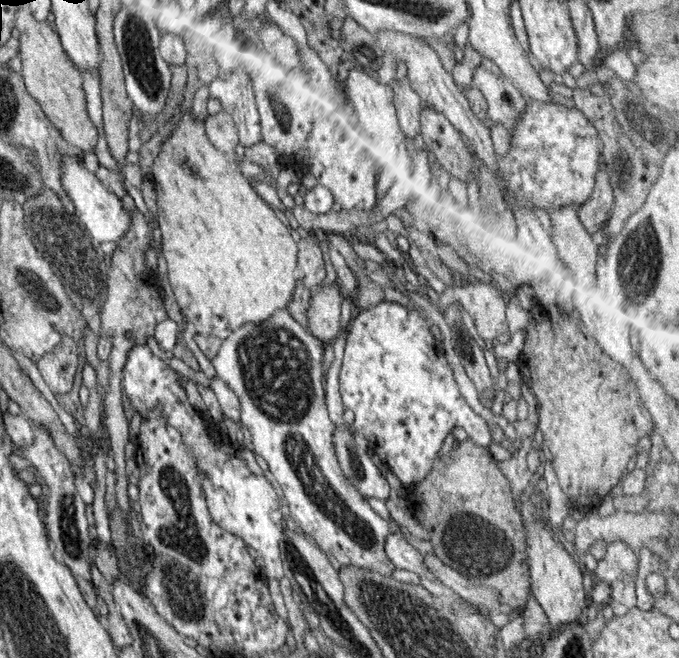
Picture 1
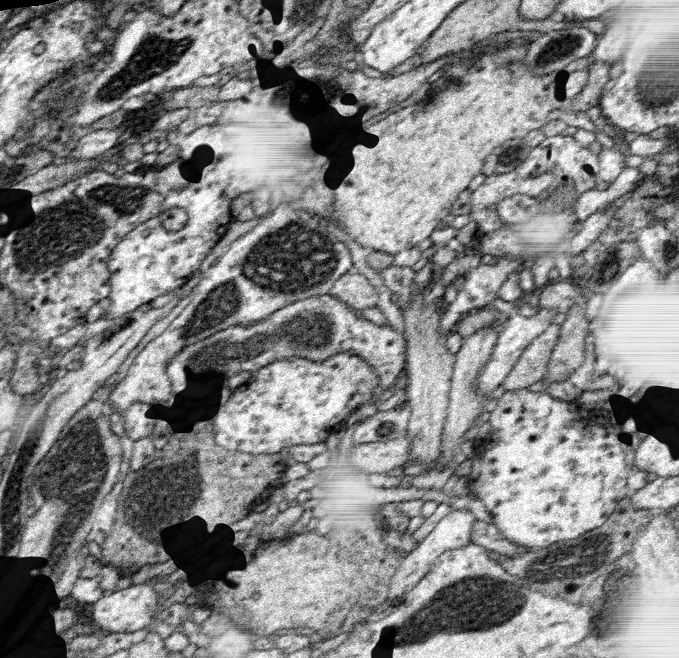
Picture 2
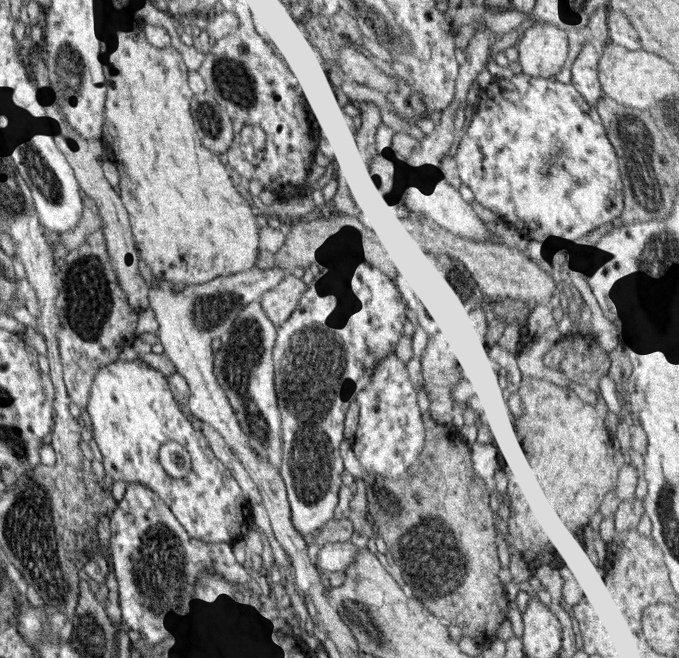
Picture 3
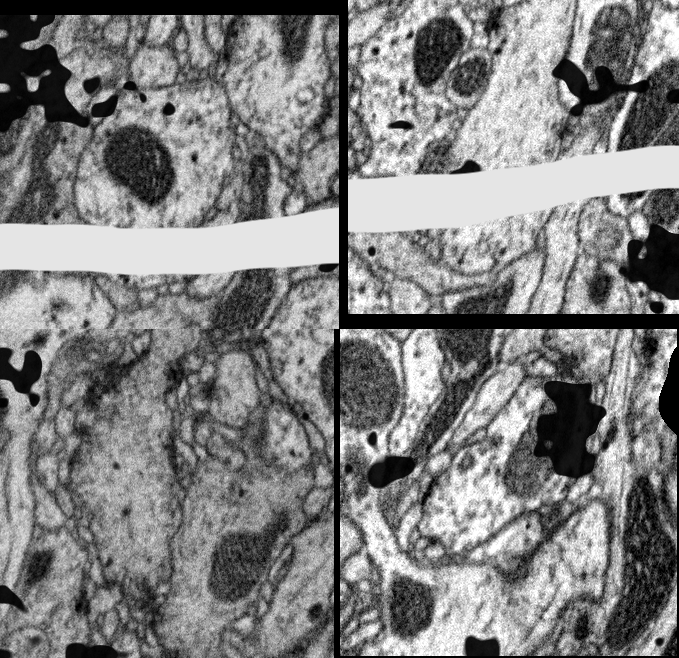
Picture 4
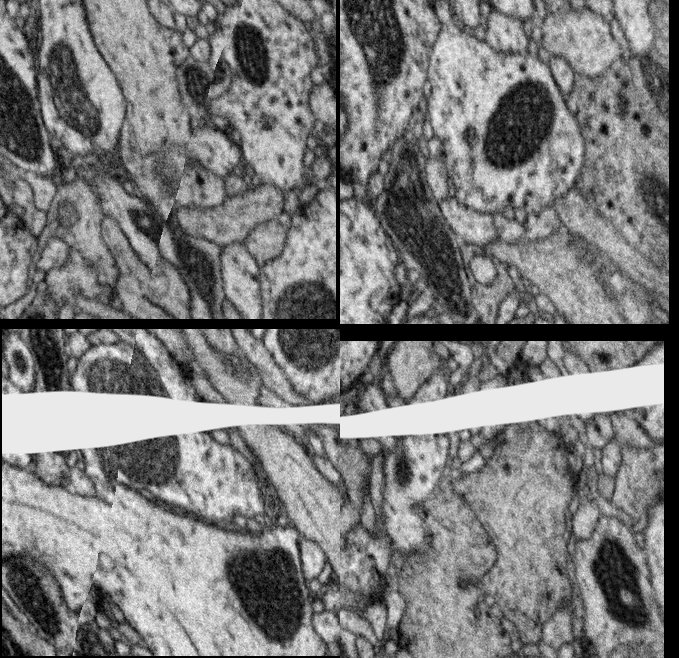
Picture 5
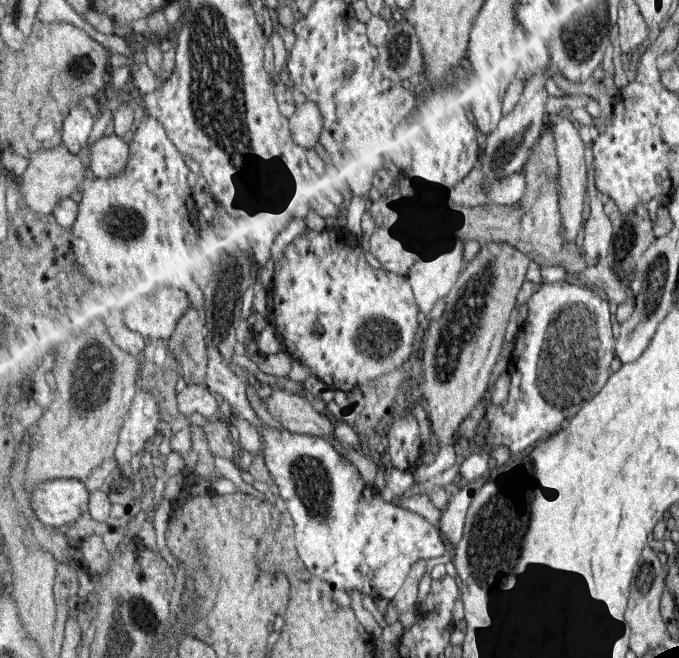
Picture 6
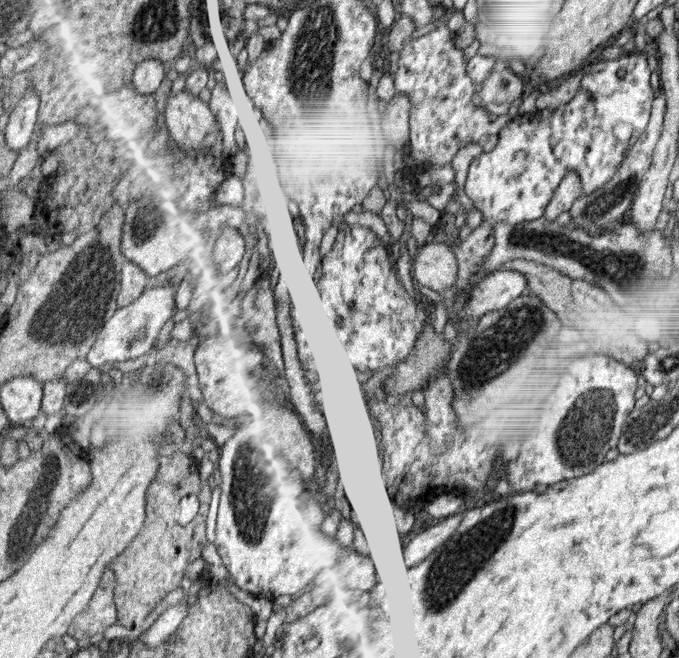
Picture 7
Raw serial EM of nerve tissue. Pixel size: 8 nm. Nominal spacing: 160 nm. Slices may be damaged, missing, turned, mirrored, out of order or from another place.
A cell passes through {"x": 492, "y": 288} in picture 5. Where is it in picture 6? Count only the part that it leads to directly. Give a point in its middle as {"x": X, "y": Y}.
{"x": 187, "y": 344}

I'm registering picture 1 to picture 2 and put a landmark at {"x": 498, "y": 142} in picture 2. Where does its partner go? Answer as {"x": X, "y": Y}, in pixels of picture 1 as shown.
{"x": 207, "y": 129}

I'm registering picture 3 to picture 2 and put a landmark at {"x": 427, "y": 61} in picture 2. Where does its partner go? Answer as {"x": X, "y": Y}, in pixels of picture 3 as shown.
{"x": 95, "y": 178}

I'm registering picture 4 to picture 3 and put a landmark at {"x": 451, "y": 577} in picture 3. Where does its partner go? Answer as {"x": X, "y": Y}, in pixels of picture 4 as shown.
{"x": 211, "y": 582}

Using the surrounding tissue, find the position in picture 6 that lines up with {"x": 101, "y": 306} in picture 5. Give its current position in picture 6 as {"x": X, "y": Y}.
{"x": 550, "y": 257}

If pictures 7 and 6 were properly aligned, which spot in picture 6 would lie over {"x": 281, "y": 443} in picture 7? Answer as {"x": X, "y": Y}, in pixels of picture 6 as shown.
{"x": 331, "y": 440}

